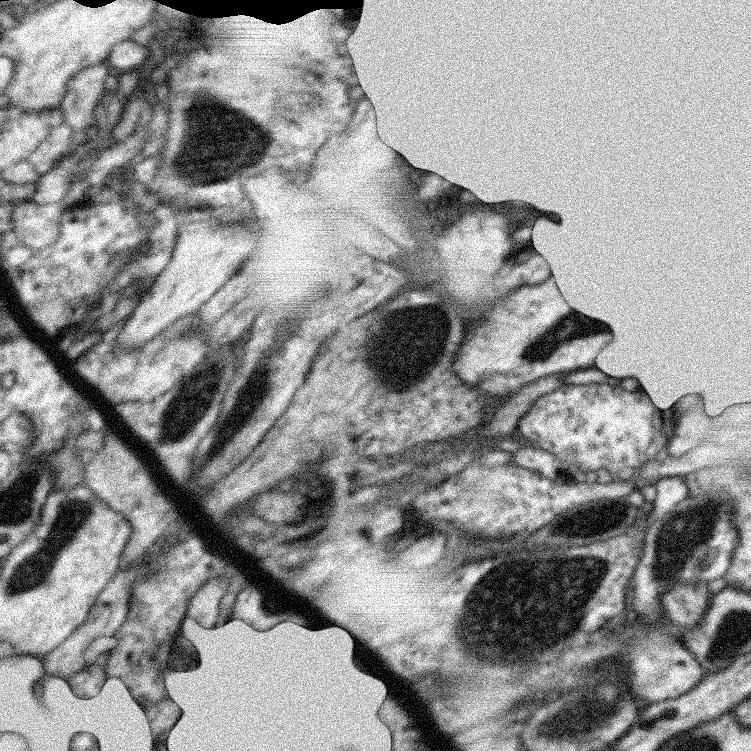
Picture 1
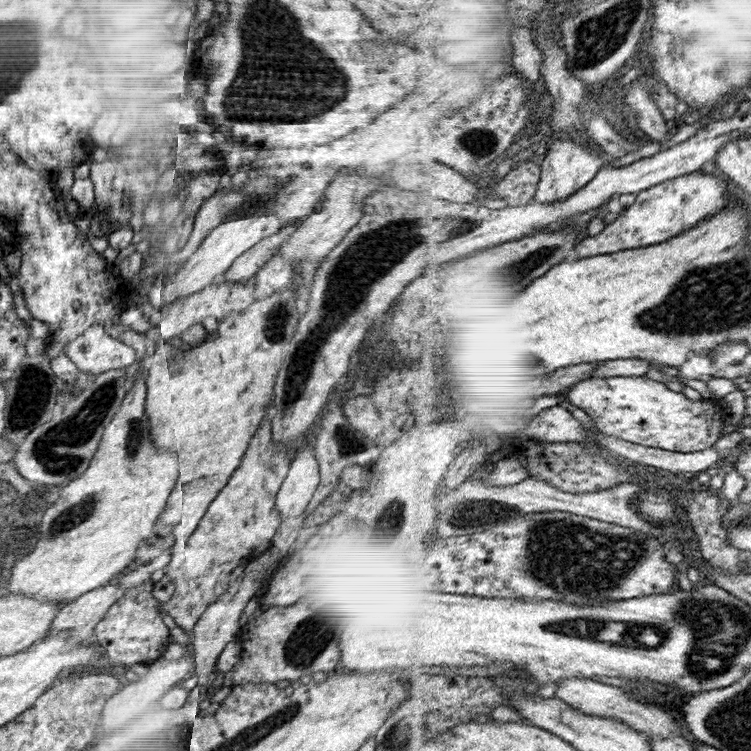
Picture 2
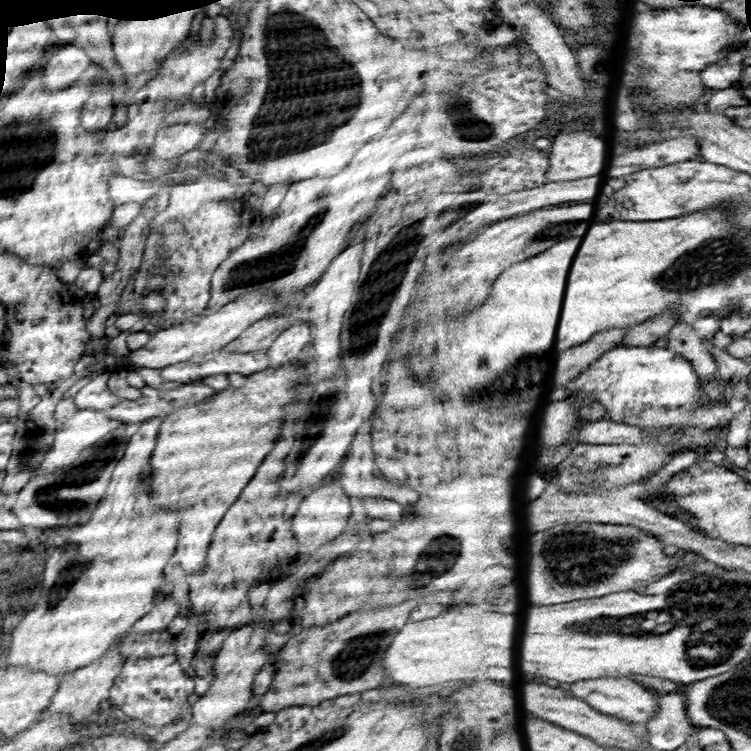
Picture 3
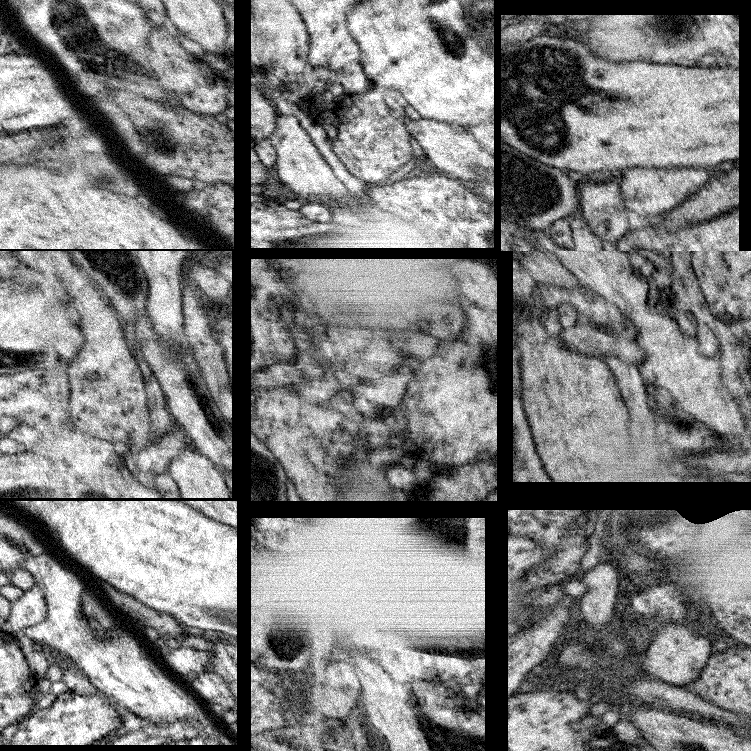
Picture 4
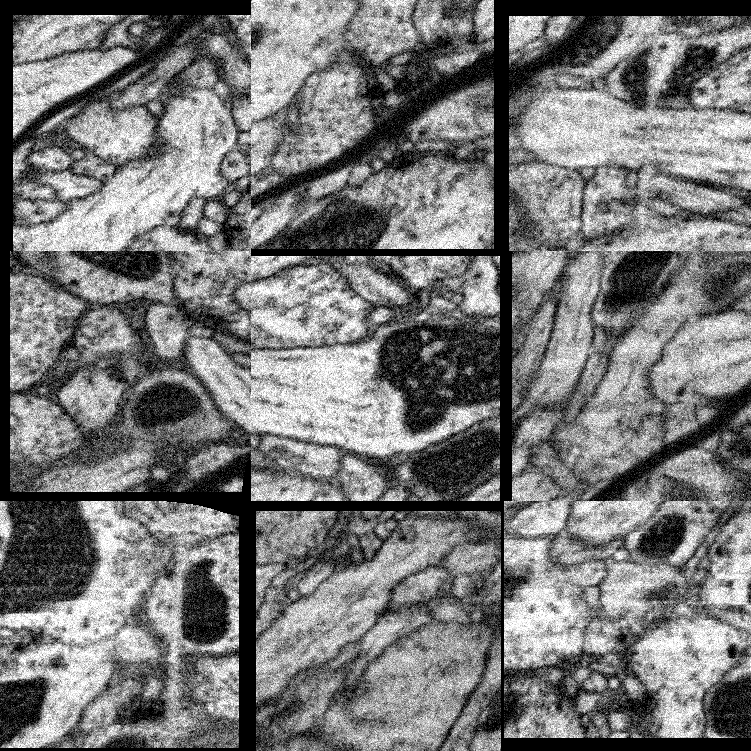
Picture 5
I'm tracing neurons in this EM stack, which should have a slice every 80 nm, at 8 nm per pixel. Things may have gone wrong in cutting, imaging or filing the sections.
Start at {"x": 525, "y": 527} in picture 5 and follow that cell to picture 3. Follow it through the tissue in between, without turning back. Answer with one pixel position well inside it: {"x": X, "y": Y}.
{"x": 69, "y": 62}

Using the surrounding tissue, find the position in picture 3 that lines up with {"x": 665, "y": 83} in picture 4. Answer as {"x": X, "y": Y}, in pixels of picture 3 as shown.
{"x": 589, "y": 612}

